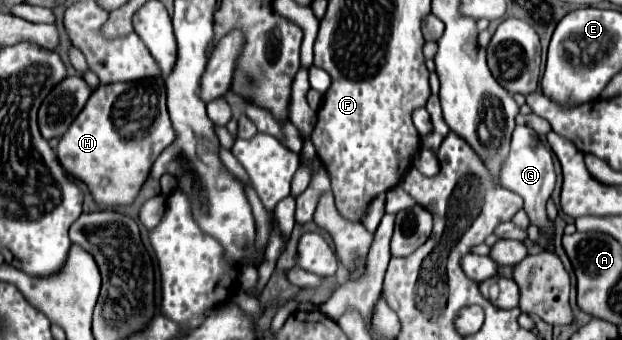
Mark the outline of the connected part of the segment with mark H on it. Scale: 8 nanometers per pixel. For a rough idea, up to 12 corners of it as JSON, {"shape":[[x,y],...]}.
{"shape":[[166,81],[98,85],[62,167],[130,205],[176,139]]}

